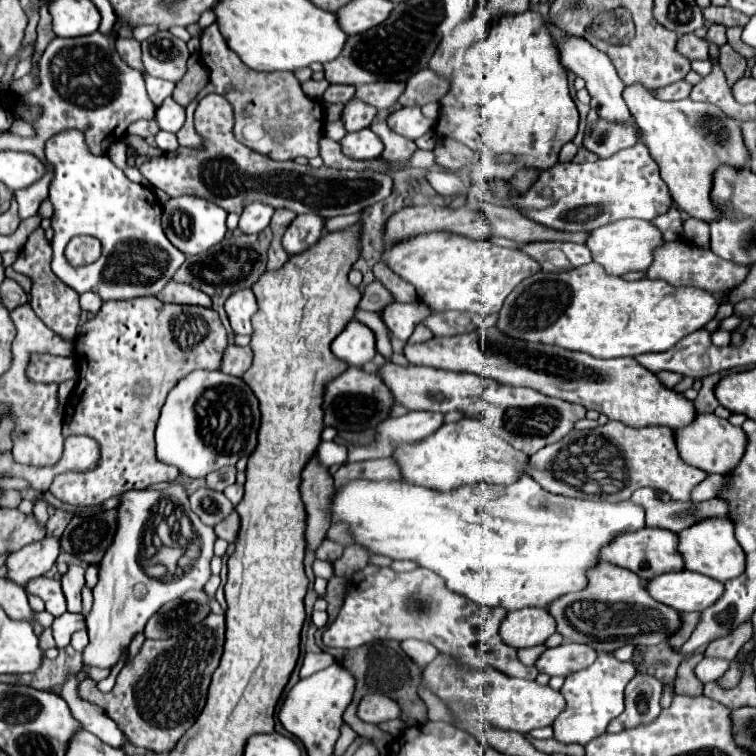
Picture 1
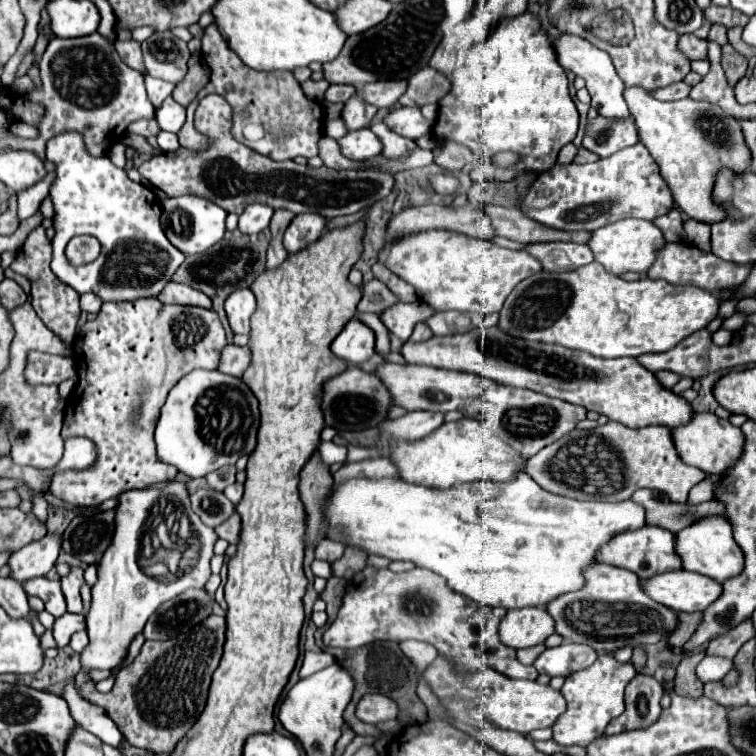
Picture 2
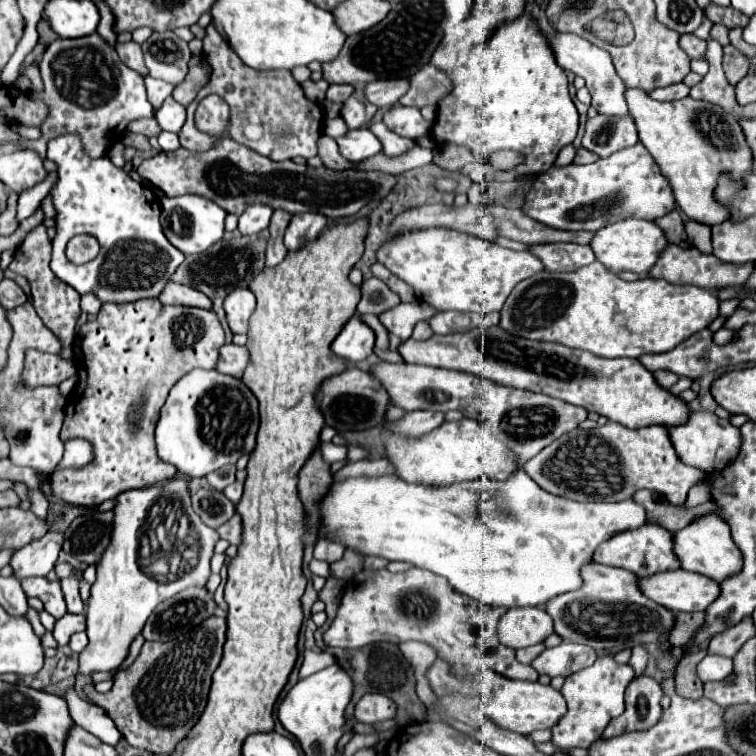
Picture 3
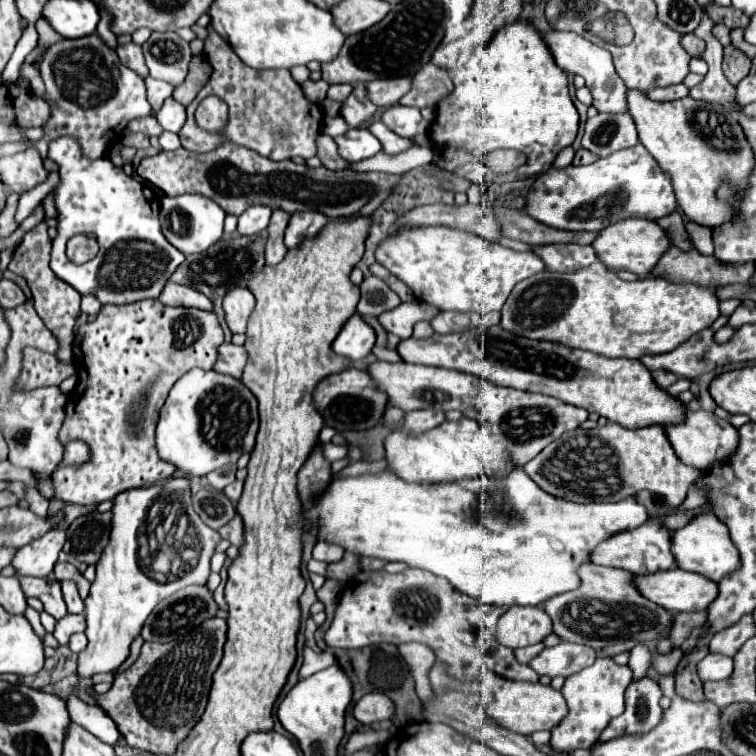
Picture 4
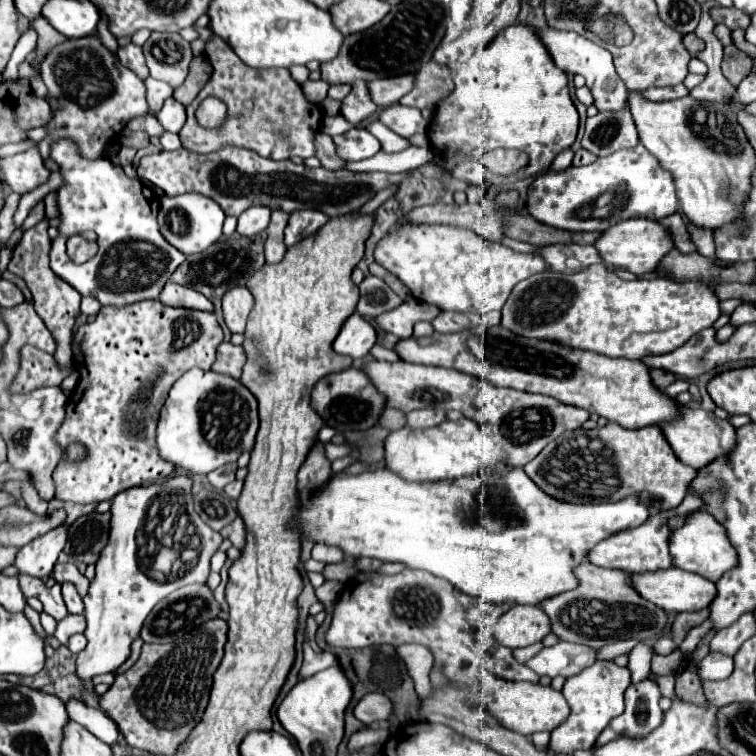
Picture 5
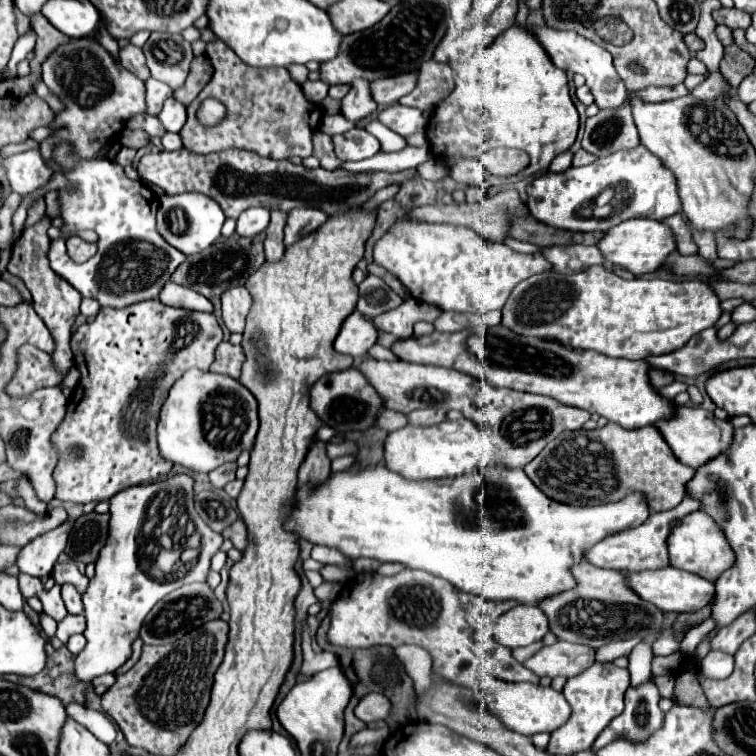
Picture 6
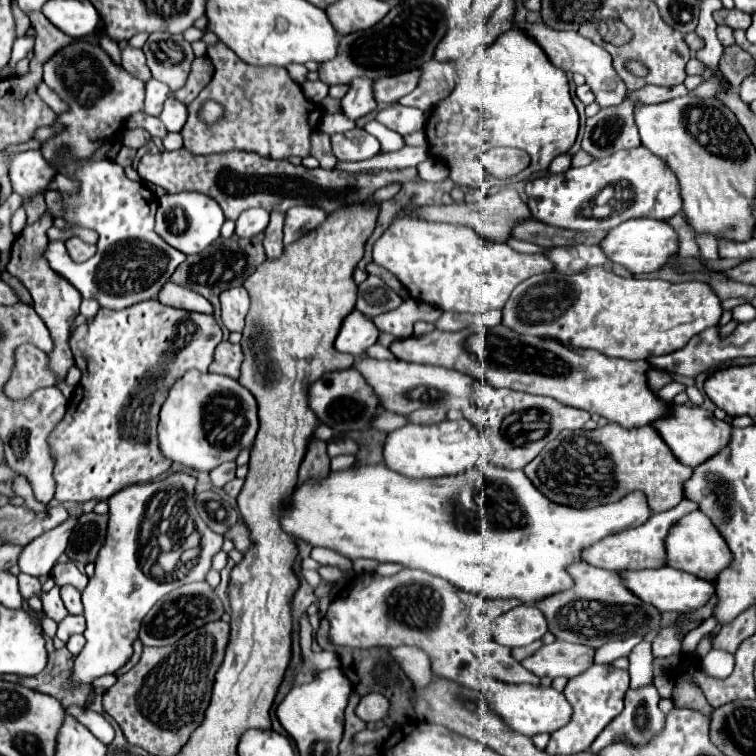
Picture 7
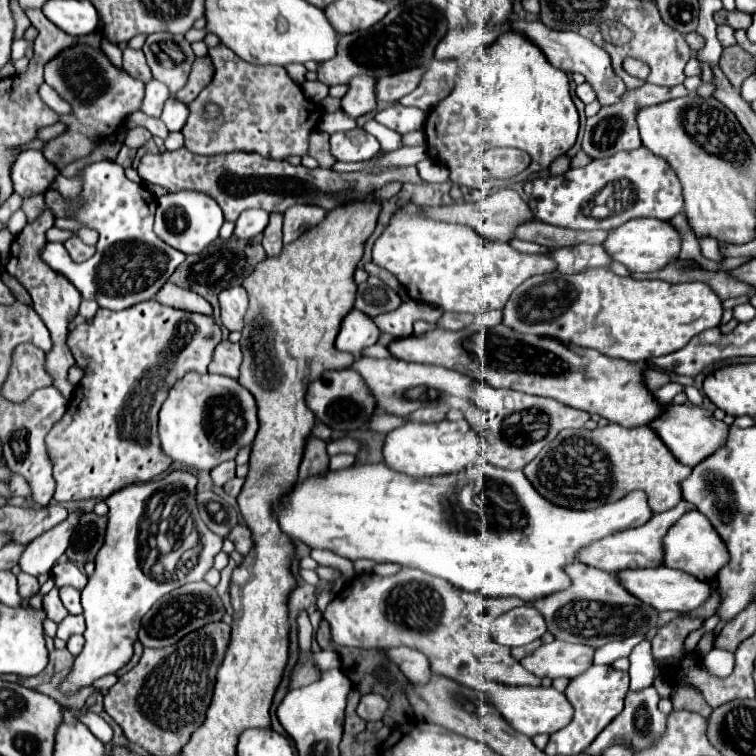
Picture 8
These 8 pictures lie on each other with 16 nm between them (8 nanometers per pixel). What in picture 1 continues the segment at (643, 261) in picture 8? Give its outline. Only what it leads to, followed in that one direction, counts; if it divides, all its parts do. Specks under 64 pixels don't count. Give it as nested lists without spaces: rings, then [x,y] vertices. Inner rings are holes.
[[[626,218],[626,220],[616,220],[612,224],[606,224],[594,232],[590,232],[590,238],[586,246],[592,250],[594,262],[602,264],[608,274],[622,276],[626,272],[646,272],[650,264],[654,262],[654,250],[664,244],[664,238],[660,230],[646,220],[636,220],[636,218]]]

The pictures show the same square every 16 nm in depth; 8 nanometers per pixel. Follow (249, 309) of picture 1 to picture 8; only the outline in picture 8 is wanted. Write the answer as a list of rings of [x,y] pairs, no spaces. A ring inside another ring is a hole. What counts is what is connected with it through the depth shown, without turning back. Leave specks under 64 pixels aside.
[[[242,286],[224,288],[218,296],[220,300],[220,320],[228,330],[242,330],[244,312],[248,308],[248,296]]]

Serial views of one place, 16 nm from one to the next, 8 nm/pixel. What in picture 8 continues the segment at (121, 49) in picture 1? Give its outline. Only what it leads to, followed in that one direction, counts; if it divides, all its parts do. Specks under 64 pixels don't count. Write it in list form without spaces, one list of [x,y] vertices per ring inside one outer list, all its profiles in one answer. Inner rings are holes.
[[[124,50],[124,70],[132,76],[136,76],[136,80],[142,80],[144,84],[148,84],[152,80],[152,72],[146,64],[144,52],[142,50]]]

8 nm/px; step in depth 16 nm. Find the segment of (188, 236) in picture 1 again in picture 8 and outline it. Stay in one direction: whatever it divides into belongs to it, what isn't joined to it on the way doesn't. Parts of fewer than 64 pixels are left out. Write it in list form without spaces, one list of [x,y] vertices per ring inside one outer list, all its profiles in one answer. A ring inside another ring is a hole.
[[[184,190],[184,192],[172,192],[162,198],[158,198],[156,208],[156,222],[154,232],[160,240],[164,240],[168,246],[184,252],[184,254],[198,254],[202,252],[212,240],[218,238],[220,226],[224,224],[222,210],[216,200],[212,200],[204,192]]]

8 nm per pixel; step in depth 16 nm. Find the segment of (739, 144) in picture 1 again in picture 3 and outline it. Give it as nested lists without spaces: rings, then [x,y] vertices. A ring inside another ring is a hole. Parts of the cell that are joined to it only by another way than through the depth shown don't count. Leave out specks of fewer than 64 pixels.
[[[628,88],[626,102],[630,116],[636,122],[638,138],[654,156],[660,170],[668,176],[678,208],[694,222],[714,226],[730,218],[730,208],[714,198],[718,178],[728,174],[742,182],[752,170],[752,150],[734,114],[724,112],[710,102],[696,102],[690,96],[674,102],[658,102],[648,98],[644,90]],[[702,114],[702,122],[698,120]]]

